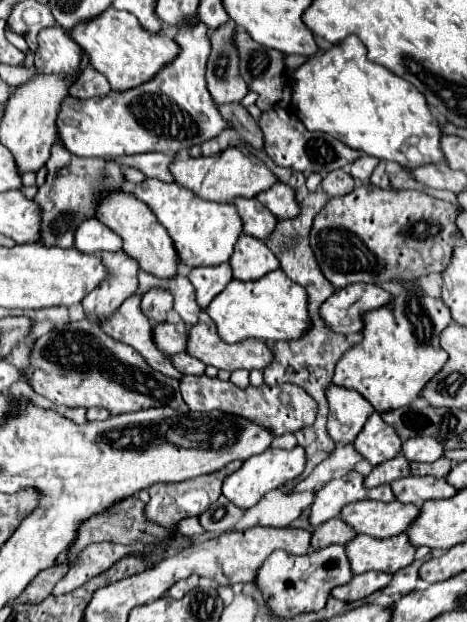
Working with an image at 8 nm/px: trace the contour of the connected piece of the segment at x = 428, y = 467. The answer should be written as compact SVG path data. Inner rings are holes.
M441 457L433 463L411 463L411 475L433 475L433 477L447 477L451 471L451 461Z

